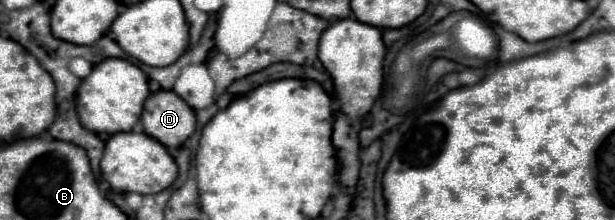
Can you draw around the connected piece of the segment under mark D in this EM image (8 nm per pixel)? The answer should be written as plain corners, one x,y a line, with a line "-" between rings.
158,91
144,103
142,127
148,137
176,149
194,133
196,115
174,91

